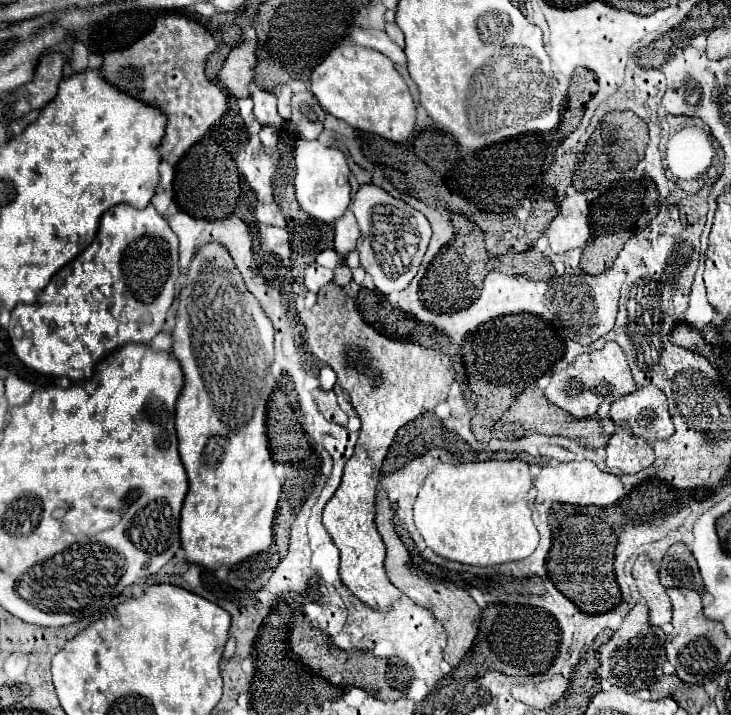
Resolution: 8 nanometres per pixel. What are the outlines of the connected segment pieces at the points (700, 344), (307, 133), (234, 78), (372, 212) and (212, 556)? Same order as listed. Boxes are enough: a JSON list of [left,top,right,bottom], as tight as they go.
[[670,323,708,357],[290,93,324,139],[218,39,256,97],[352,185,432,295],[170,243,280,571]]

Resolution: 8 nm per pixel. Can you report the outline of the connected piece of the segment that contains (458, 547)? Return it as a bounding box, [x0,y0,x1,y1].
[414,459,540,567]

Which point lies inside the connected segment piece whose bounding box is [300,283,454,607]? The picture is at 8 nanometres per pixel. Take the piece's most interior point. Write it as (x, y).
(375, 375)

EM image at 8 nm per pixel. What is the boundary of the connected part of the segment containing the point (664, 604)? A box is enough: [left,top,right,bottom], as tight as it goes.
[632,562,670,627]

